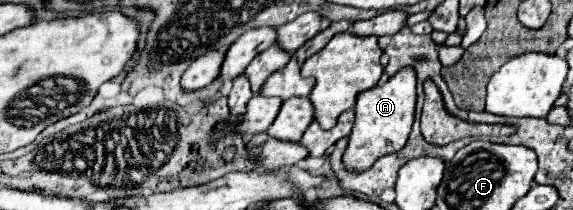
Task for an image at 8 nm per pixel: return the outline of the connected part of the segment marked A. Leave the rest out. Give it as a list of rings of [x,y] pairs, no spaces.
[[[413,68],[399,70],[383,86],[375,86],[369,92],[357,96],[355,106],[355,124],[349,136],[349,146],[343,154],[343,166],[349,172],[365,172],[375,164],[377,158],[401,150],[409,138],[413,114],[415,114],[415,72]]]

